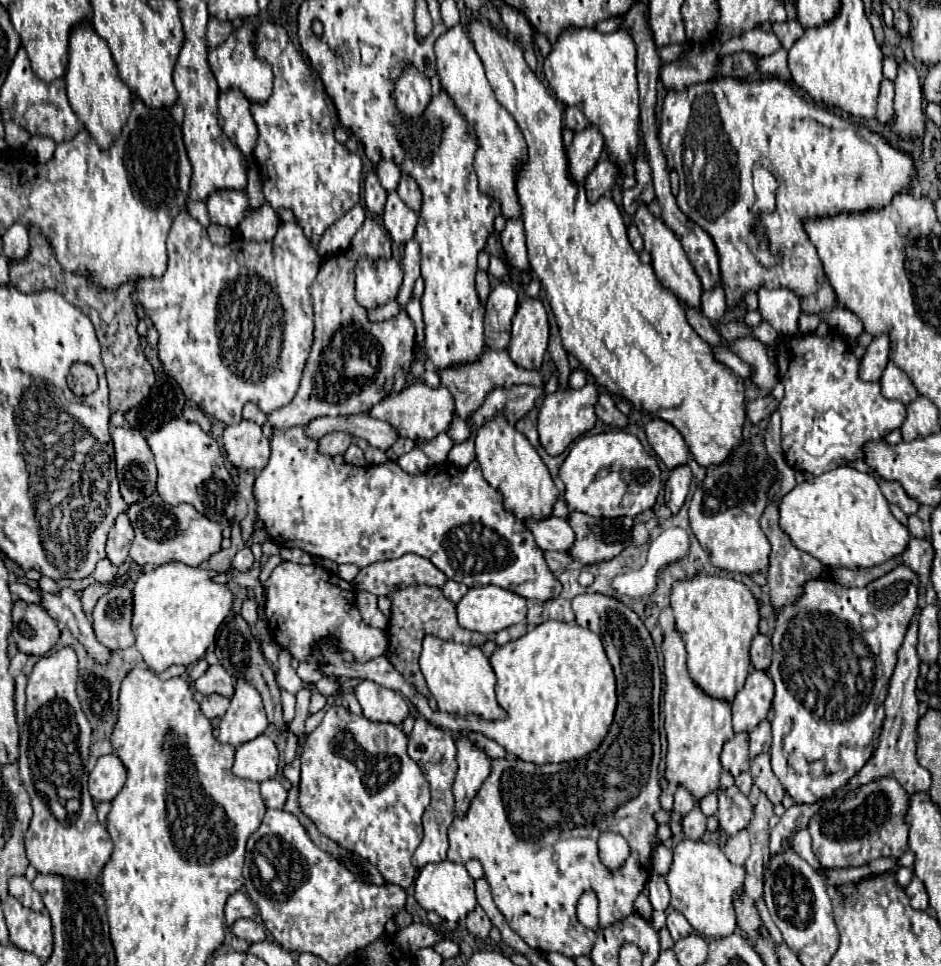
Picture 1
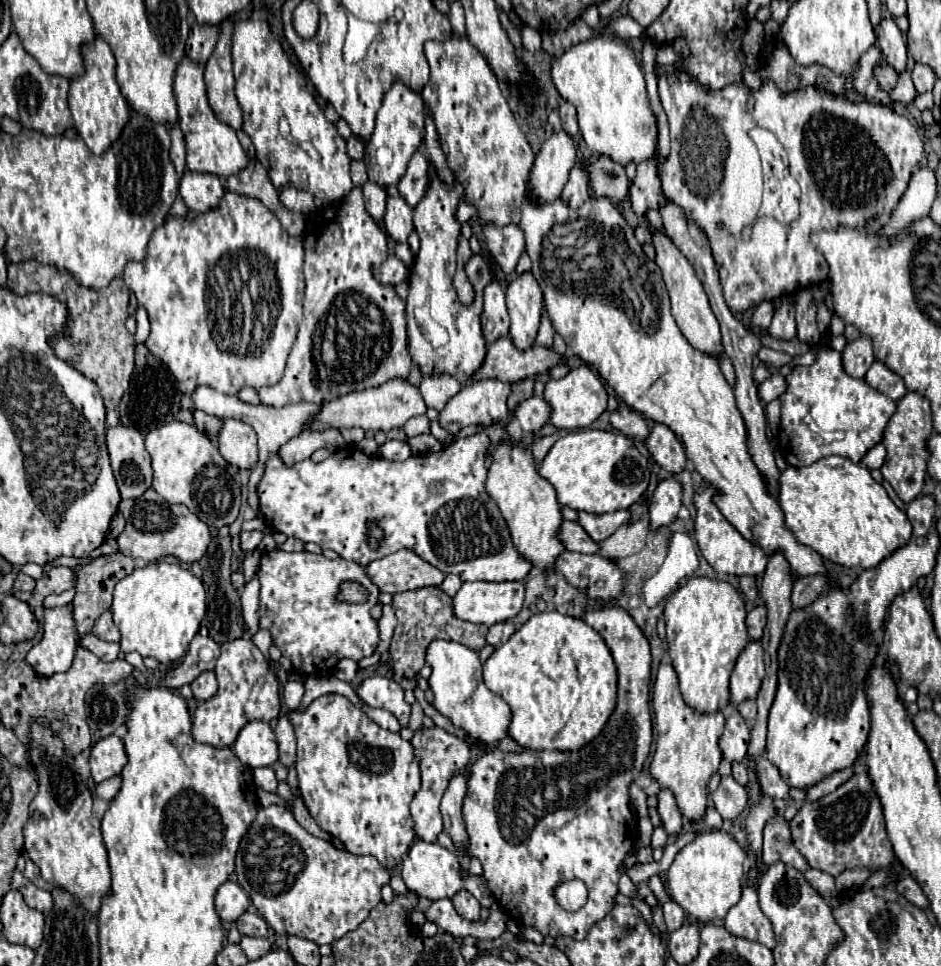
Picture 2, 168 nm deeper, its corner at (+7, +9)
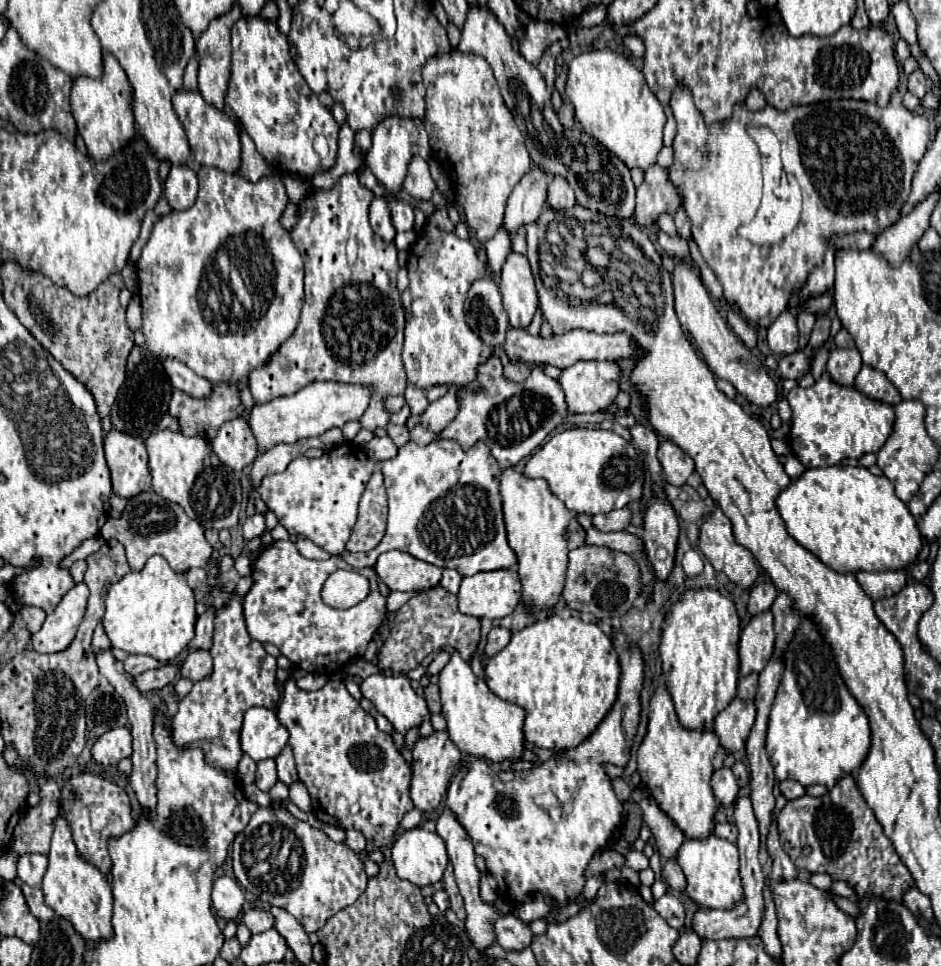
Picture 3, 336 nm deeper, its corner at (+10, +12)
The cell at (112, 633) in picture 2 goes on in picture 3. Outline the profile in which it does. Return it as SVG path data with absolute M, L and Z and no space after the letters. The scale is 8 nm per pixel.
M98 624L98 626L96 626L96 630L94 630L94 638L92 638L92 648L94 648L94 652L112 648L112 644L110 644L110 640L108 640L108 636L106 636L106 632L104 632L104 628L102 628L102 624Z

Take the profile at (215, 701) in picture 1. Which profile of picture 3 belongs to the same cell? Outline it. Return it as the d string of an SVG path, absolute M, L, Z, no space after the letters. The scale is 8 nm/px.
M196 650L188 654L188 658L180 668L182 678L188 678L192 682L204 680L206 676L210 676L210 672L212 672L212 658L210 658L210 652L206 650Z

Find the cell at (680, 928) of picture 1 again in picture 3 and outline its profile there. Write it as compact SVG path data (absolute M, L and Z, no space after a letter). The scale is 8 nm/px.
M664 894L660 900L654 902L654 910L676 930L684 928L684 906L672 894Z

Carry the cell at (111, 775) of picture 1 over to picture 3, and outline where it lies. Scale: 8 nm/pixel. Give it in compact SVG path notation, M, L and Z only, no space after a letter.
M114 728L108 734L102 734L92 746L92 758L100 766L116 766L122 758L128 758L132 752L132 736L128 728Z

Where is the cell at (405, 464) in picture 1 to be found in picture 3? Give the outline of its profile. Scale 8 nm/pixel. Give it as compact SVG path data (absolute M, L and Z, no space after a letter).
M374 436L368 444L366 444L366 454L372 460L390 460L398 454L398 446L388 438L388 436Z

